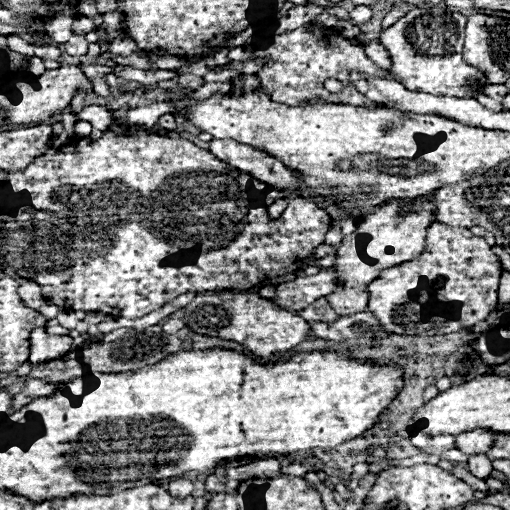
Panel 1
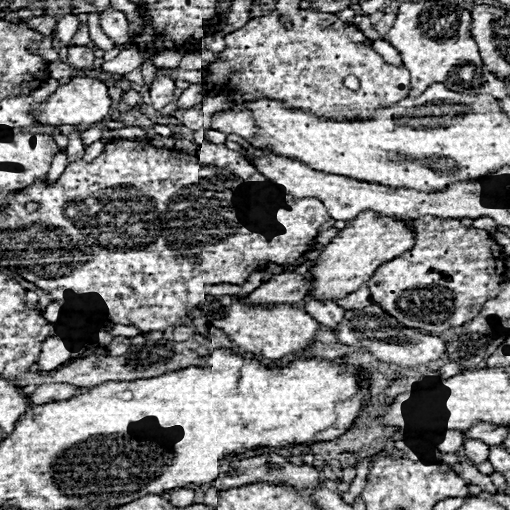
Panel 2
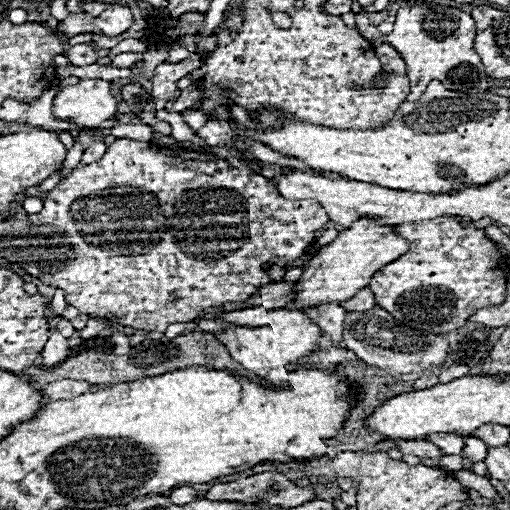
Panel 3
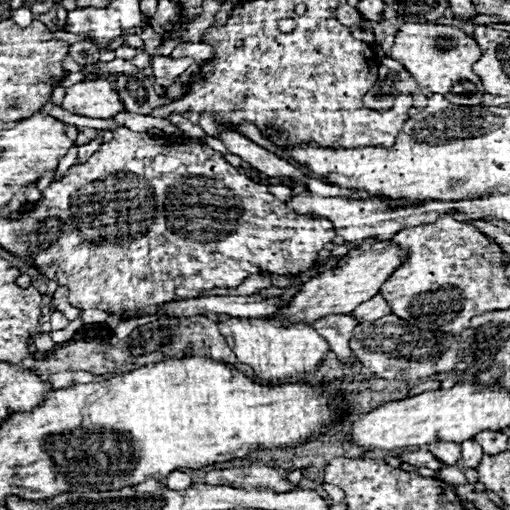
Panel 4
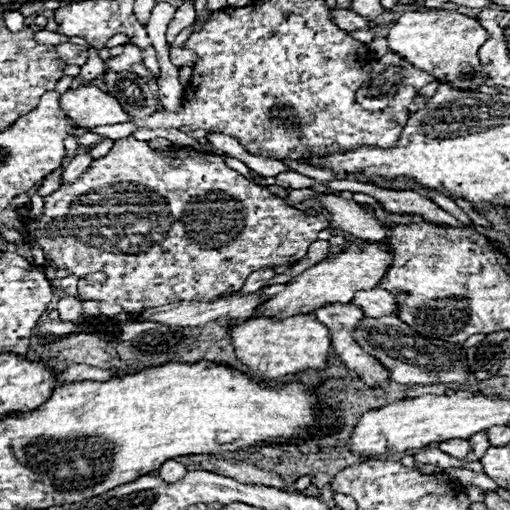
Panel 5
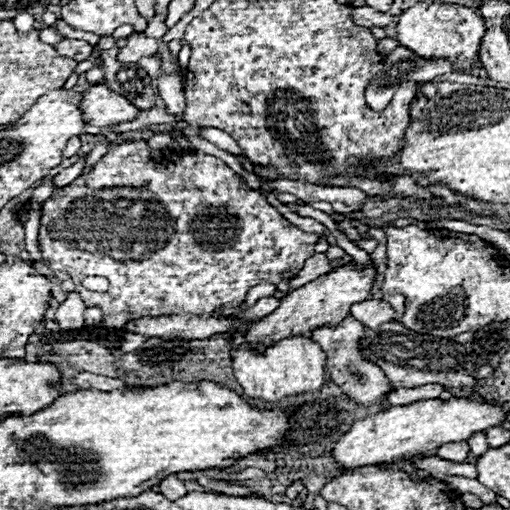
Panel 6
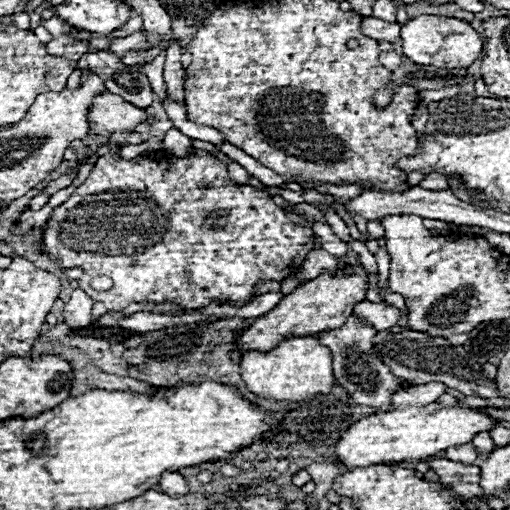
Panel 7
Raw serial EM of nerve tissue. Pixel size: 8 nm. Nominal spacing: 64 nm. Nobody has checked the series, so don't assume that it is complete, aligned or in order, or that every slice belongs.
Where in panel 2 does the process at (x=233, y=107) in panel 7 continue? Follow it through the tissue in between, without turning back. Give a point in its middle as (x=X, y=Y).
(x=306, y=66)

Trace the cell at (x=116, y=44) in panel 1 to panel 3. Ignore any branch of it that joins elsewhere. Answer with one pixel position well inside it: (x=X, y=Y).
(x=126, y=59)

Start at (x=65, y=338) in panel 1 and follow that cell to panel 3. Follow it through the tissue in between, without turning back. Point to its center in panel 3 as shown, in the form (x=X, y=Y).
(x=57, y=349)

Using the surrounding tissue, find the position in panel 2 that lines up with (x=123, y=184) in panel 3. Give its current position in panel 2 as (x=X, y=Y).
(x=121, y=186)

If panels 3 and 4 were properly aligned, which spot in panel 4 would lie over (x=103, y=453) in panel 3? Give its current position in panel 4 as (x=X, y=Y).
(x=102, y=438)

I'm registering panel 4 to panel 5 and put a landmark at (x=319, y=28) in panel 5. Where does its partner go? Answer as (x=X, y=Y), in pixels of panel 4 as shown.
(x=333, y=26)

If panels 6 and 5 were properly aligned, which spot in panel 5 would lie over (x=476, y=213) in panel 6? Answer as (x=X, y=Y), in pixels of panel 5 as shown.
(x=484, y=214)

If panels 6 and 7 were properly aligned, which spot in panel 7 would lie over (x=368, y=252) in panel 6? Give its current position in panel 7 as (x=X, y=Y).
(x=370, y=247)

